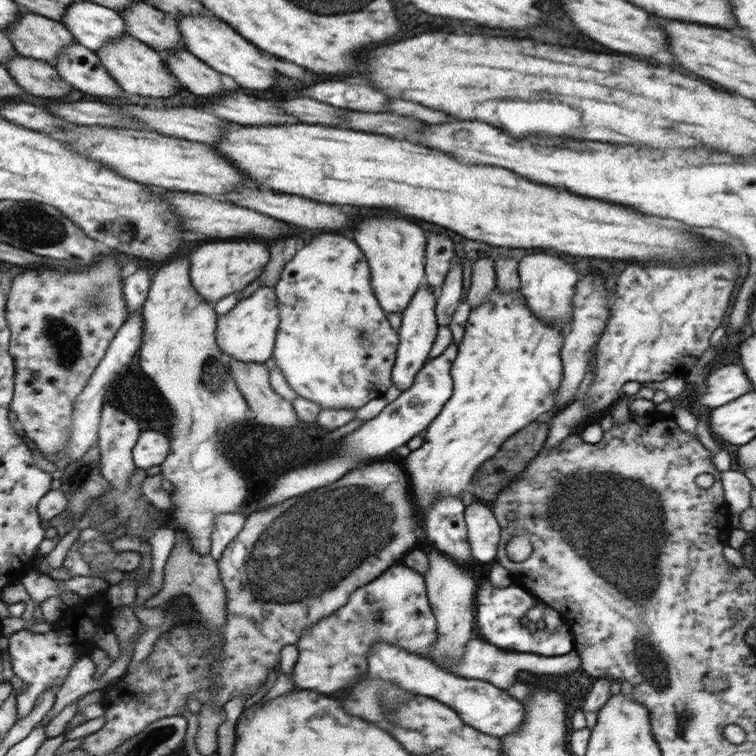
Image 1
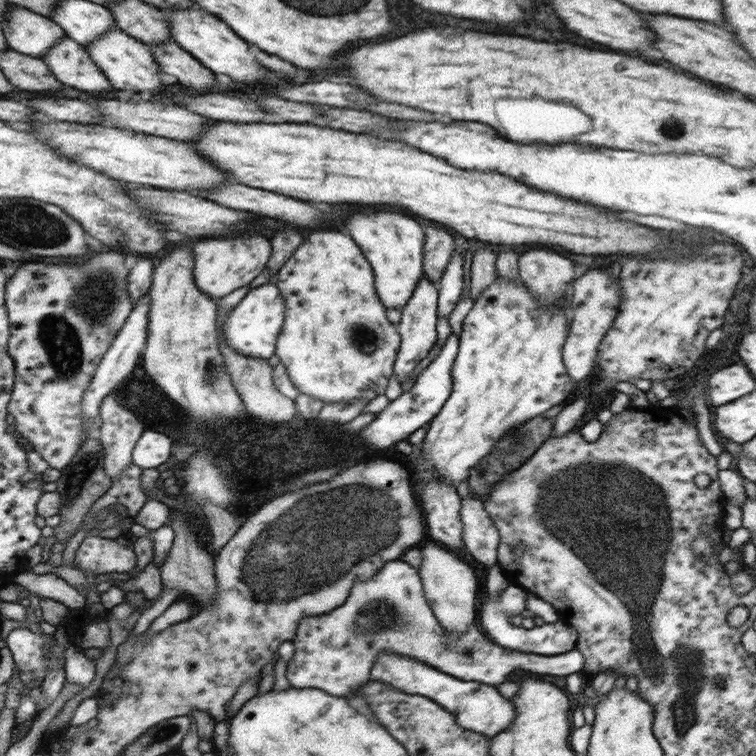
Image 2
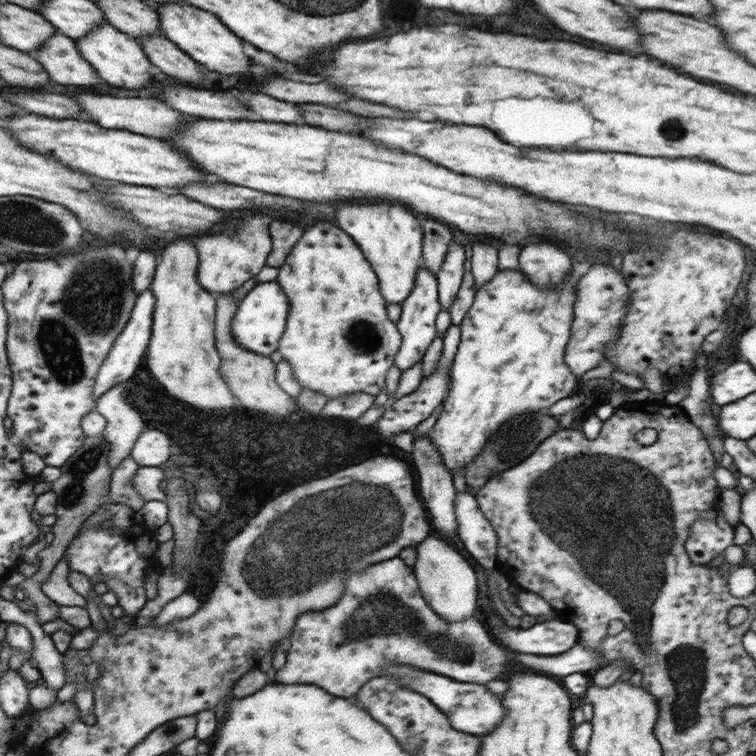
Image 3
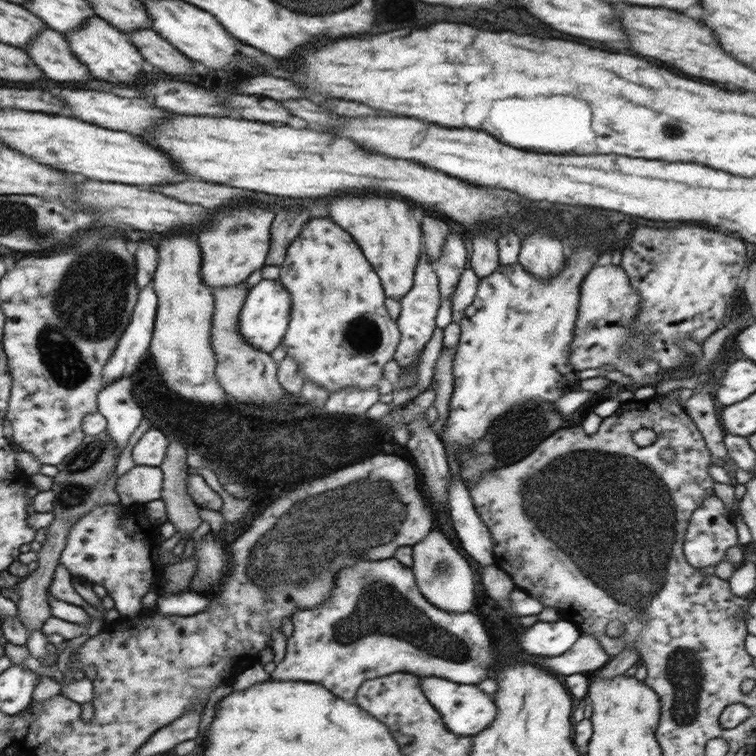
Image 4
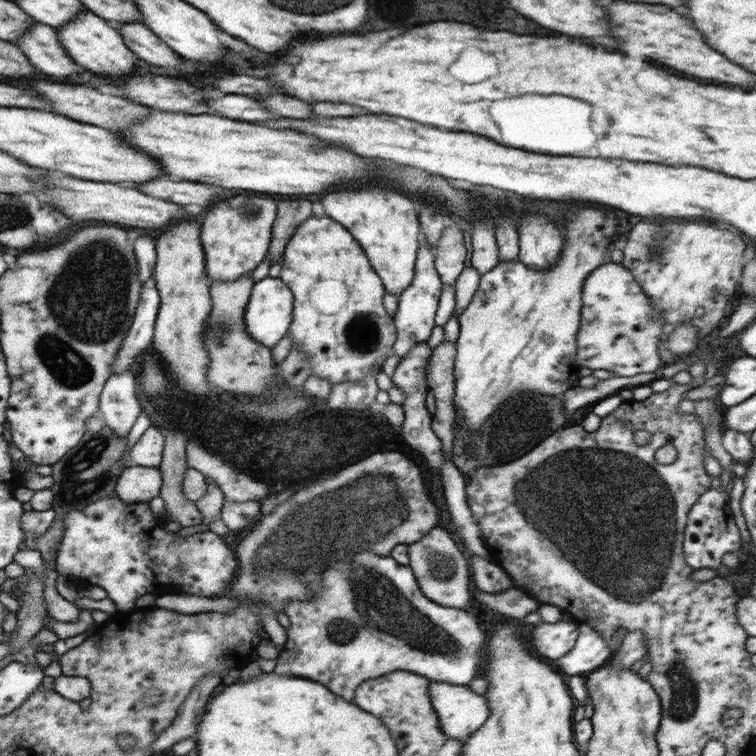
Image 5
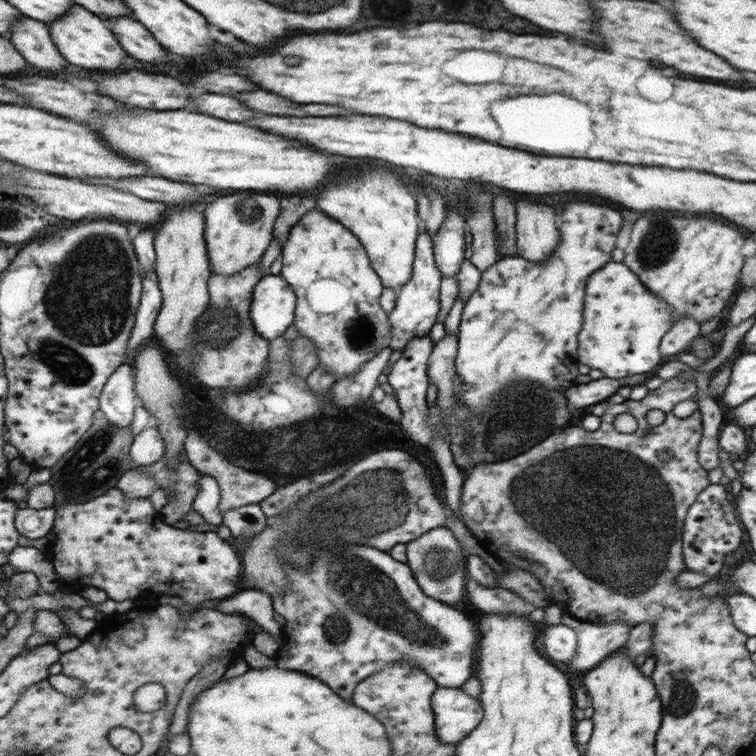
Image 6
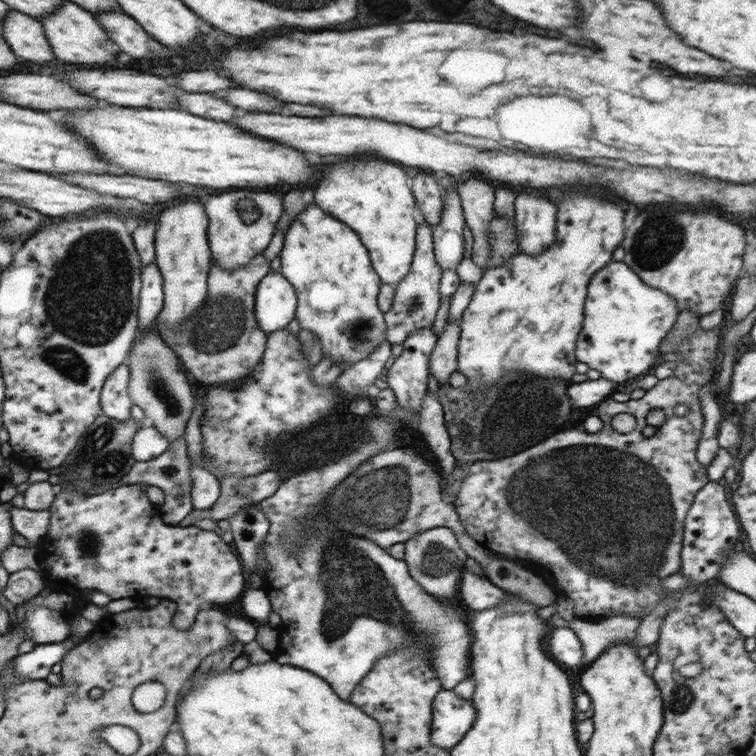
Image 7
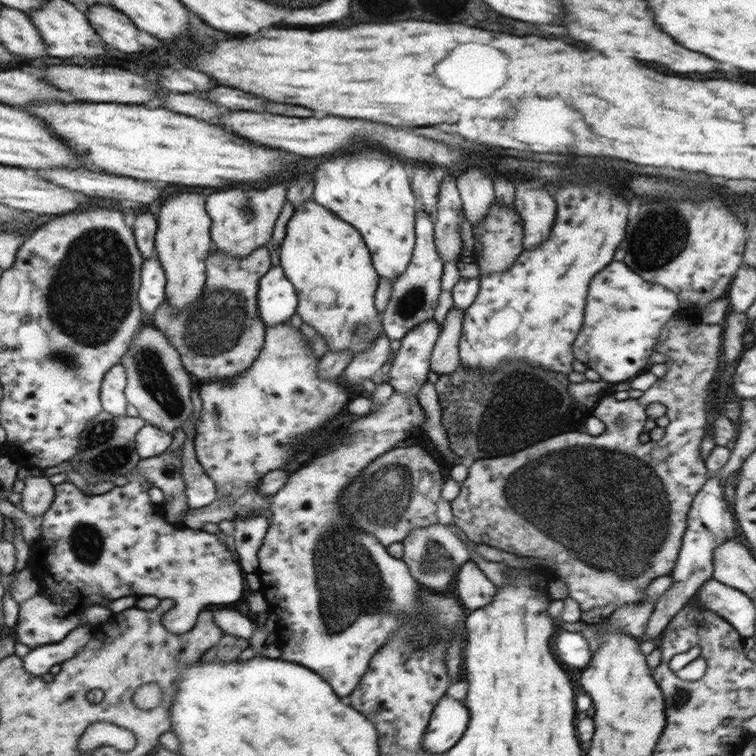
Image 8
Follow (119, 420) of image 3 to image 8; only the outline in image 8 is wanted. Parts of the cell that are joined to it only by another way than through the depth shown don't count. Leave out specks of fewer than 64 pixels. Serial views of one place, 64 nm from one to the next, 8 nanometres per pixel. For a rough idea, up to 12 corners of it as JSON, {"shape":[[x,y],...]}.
{"shape":[[122,365],[106,371],[100,389],[104,411],[126,415],[126,373]]}

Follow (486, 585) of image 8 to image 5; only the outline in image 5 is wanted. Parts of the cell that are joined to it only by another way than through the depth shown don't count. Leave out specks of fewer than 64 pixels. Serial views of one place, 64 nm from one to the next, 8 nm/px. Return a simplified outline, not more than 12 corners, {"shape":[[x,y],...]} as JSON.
{"shape":[[514,586],[500,594],[473,587],[473,599],[507,619],[524,620],[540,603]]}

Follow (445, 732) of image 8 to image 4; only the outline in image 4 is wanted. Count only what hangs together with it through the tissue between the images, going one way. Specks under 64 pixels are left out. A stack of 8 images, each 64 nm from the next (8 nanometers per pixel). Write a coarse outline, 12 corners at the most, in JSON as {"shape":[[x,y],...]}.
{"shape":[[417,677],[452,734],[473,736],[494,720],[493,696],[476,685]]}

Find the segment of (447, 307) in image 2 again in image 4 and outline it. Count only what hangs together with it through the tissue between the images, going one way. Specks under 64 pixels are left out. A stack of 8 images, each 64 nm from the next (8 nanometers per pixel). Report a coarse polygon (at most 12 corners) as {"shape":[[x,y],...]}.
{"shape":[[447,234],[435,266],[441,298],[452,296],[468,252],[458,234]]}

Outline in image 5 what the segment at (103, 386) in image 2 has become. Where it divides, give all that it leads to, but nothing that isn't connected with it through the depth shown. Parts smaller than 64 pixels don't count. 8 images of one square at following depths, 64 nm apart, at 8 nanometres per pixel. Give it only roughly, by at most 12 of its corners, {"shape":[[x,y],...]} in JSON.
{"shape":[[156,279],[141,287],[113,373],[136,371],[152,347],[161,305]]}

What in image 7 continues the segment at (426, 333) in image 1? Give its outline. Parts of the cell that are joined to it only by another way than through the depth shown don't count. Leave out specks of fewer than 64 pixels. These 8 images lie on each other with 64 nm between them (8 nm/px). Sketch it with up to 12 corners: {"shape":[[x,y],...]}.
{"shape":[[419,219],[408,274],[383,313],[386,341],[432,327],[443,268]]}

